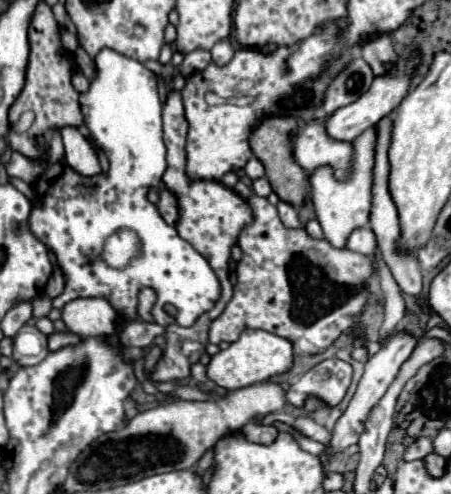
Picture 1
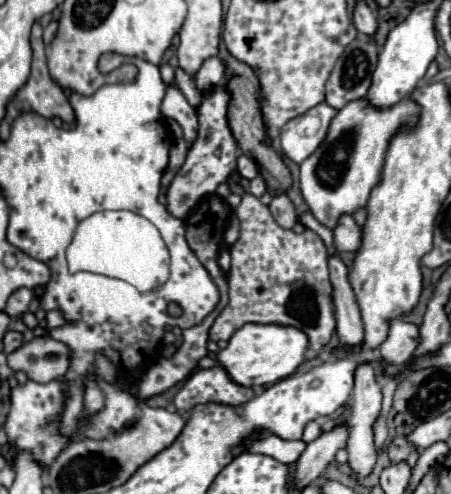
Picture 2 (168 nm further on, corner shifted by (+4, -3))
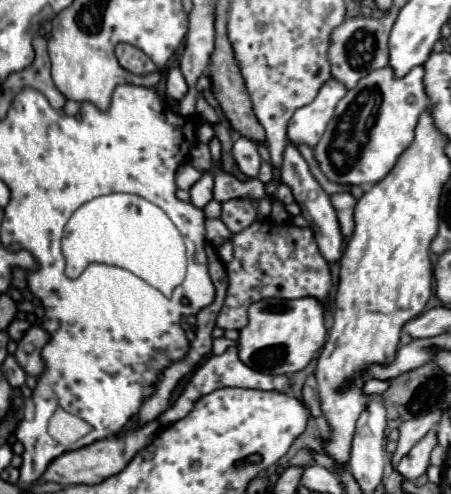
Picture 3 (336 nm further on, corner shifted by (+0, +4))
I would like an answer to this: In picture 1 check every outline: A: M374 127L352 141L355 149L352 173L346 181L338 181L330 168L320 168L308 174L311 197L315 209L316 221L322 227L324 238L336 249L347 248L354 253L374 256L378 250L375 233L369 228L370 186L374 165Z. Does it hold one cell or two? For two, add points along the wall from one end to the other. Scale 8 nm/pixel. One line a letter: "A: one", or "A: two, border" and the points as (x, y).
A: two, border (367, 226), (357, 228), (348, 237), (346, 247)

